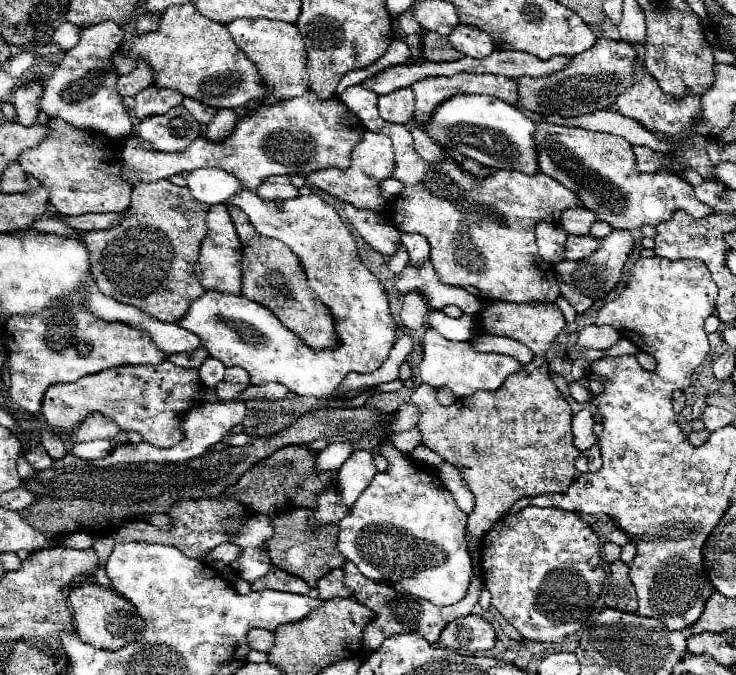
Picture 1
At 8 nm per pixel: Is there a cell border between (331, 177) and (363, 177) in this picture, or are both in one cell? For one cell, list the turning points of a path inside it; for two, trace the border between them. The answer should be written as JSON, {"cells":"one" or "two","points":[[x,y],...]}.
{"cells":"one","points":[[347,178]]}

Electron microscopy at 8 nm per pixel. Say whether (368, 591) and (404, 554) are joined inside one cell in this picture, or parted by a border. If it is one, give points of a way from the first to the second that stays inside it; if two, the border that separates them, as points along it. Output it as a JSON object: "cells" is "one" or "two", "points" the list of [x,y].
{"cells":"two","points":[[347,561],[353,562],[353,565],[356,565],[356,568],[368,580],[387,584],[394,588],[397,593],[411,595],[411,597],[417,599]]}

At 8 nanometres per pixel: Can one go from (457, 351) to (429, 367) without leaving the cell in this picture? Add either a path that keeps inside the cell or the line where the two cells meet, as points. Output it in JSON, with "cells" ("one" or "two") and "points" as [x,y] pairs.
{"cells":"one","points":[[445,367]]}

